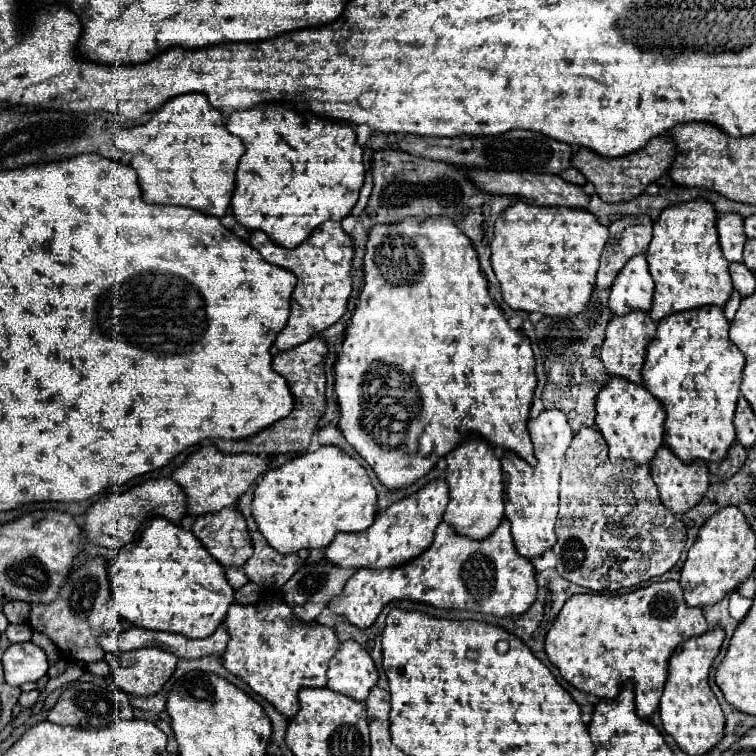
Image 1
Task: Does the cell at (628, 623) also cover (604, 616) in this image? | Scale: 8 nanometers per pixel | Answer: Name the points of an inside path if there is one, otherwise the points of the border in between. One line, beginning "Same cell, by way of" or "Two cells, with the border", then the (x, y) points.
Same cell, by way of (616, 618)

